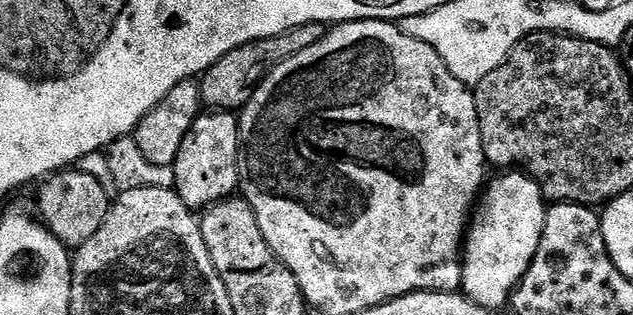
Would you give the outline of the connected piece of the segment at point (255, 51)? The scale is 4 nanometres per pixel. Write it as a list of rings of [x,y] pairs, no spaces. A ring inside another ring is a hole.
[[[307,22],[278,36],[259,38],[223,54],[223,58],[219,58],[219,62],[215,62],[215,66],[211,66],[200,77],[202,105],[209,110],[236,113],[245,107],[251,94],[255,94],[255,90],[264,82],[272,68],[279,66],[287,58],[299,54],[299,50],[307,50],[307,46],[315,46],[315,42],[319,42],[319,38],[323,38],[326,31],[326,25]]]

